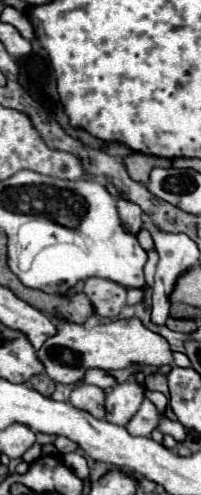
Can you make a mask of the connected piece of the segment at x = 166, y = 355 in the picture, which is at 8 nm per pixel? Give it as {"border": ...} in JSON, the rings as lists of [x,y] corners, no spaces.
{"border":[[[50,315],[50,319],[56,325],[56,333],[44,341],[36,355],[44,365],[46,375],[58,383],[76,383],[90,367],[114,371],[132,365],[160,367],[172,363],[172,351],[168,341],[148,331],[138,319],[120,319],[94,327],[84,327],[72,321],[60,321],[56,315]]]}

